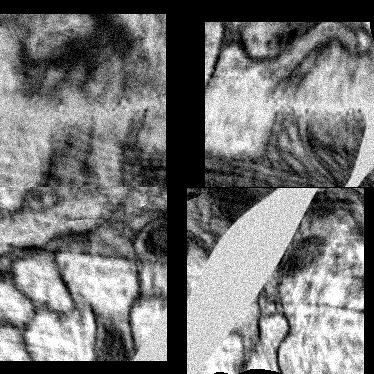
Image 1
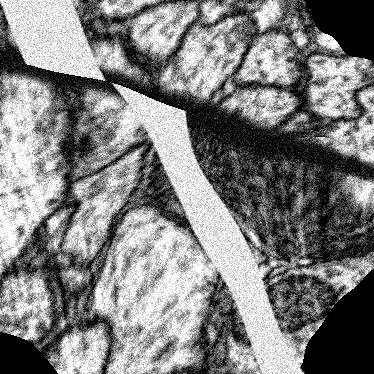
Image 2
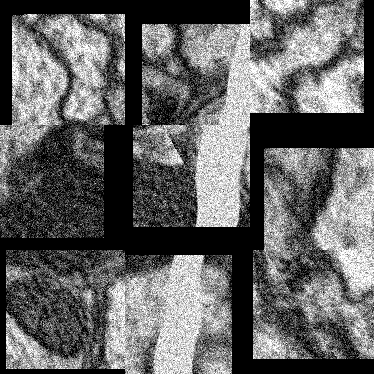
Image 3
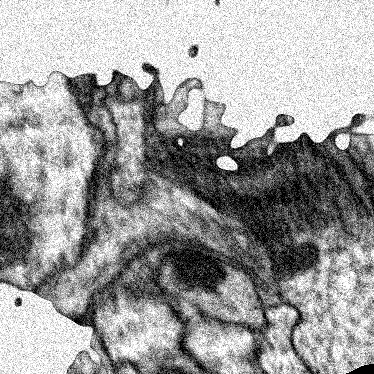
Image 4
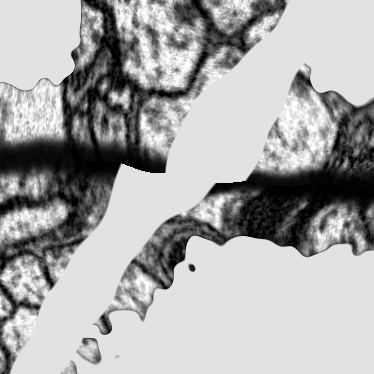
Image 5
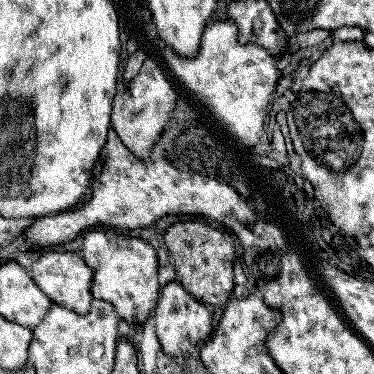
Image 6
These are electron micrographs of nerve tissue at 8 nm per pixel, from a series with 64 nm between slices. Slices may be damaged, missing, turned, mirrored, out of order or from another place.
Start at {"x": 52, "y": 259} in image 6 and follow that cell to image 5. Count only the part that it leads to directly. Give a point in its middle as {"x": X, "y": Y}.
{"x": 22, "y": 275}

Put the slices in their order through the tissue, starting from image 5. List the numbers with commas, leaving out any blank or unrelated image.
5, 1, 4, 3, 2, 6

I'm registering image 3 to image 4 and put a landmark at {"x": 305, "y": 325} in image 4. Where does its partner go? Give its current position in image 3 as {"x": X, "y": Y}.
{"x": 52, "y": 98}

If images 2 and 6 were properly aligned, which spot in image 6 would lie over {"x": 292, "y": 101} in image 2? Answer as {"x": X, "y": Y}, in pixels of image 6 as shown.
{"x": 222, "y": 303}

